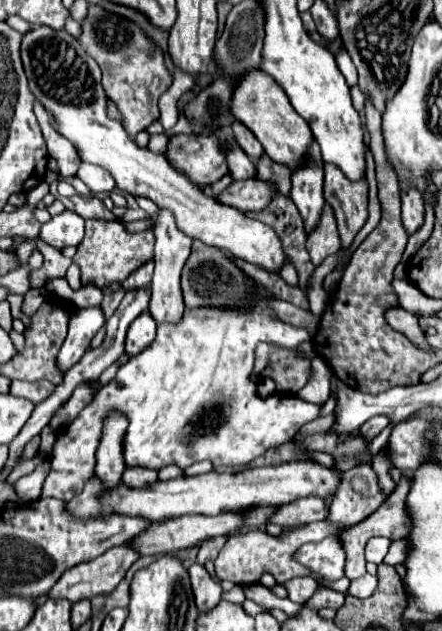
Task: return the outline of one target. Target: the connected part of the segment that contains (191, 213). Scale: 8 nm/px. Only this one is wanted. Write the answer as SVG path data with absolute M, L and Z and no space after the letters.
M35 25L21 39L21 61L35 101L47 109L59 135L75 145L81 161L109 171L123 193L147 197L159 209L171 211L177 227L185 235L199 239L205 245L225 249L231 255L261 265L269 271L279 271L279 267L285 263L285 253L279 245L279 237L275 237L275 231L269 225L263 225L235 207L223 205L205 195L183 173L175 171L163 155L139 147L127 135L123 125L107 115L107 95L101 87L101 69L73 35L69 35L65 29L55 31L47 25Z

